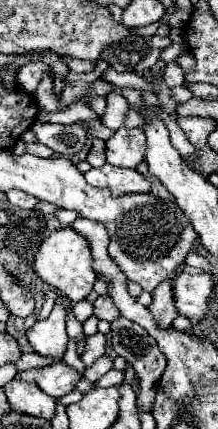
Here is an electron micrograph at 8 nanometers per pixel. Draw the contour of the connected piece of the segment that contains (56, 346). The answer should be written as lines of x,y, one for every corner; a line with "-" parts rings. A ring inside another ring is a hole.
58,297
50,317
44,321
36,321
28,329
28,341
36,353
54,357
56,361
62,359
68,345
68,333
66,333
66,309
62,309

